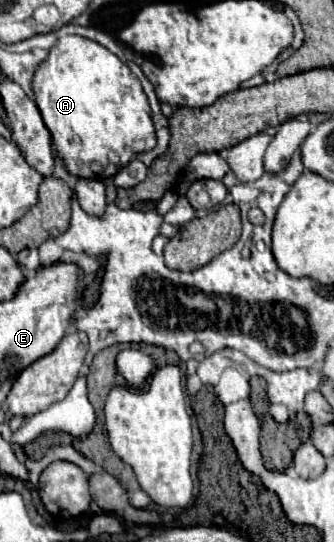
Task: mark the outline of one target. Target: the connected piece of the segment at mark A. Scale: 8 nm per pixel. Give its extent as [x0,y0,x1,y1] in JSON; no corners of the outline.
[33,35,157,177]

